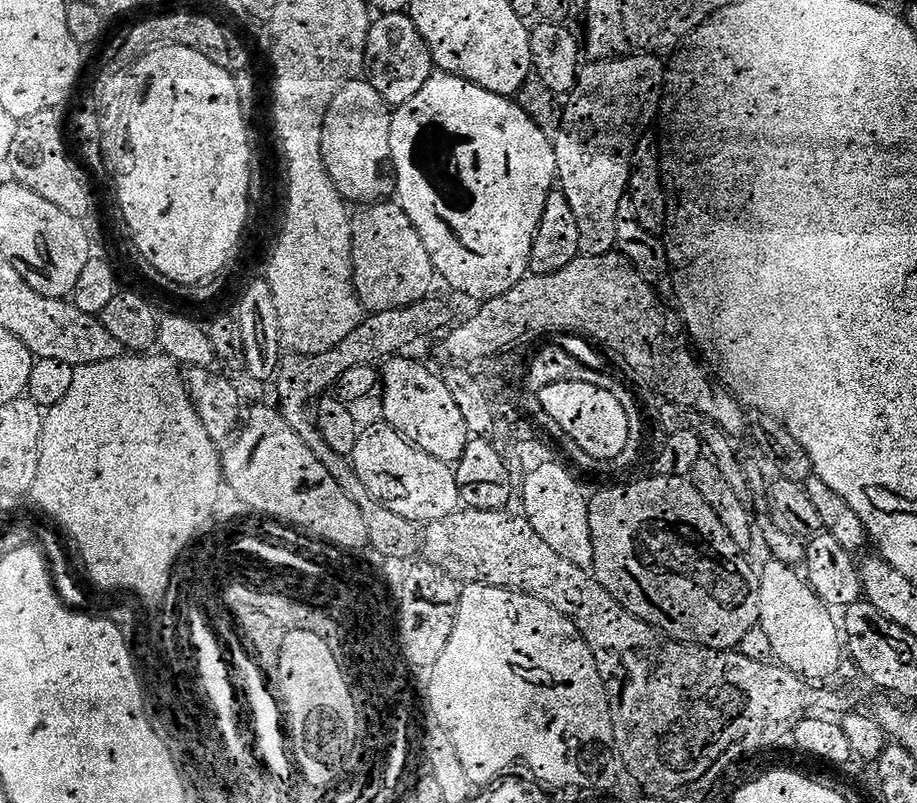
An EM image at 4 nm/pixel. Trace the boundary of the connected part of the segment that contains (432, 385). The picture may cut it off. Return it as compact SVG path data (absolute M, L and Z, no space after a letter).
M401 354L385 363L382 368L382 390L384 388L384 416L389 428L394 428L399 436L411 442L416 448L421 448L426 454L438 458L442 463L455 466L462 458L470 439L466 421L454 403L450 390L446 390L446 382L436 376L424 364L416 360L407 360L407 355Z

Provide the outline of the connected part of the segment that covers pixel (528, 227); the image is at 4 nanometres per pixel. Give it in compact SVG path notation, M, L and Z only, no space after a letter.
M439 70L433 71L432 77L426 82L426 86L422 86L422 90L418 90L418 94L415 98L415 103L405 104L397 107L392 112L391 124L390 124L390 150L388 151L391 167L396 167L396 196L395 199L400 205L400 209L410 218L410 222L414 226L414 230L418 230L418 238L422 238L422 246L426 246L426 254L430 254L430 262L436 268L436 275L442 281L445 280L450 287L456 292L461 292L464 296L469 296L470 299L476 300L475 302L483 302L486 300L493 300L498 298L502 294L506 294L506 290L510 290L514 286L518 286L518 282L523 280L525 276L529 275L528 263L531 258L531 247L534 246L536 232L539 229L539 223L542 222L543 211L546 210L547 199L554 193L554 187L556 184L556 168L557 158L555 143L553 139L547 134L539 123L531 120L531 117L526 114L524 110L520 108L520 105L516 103L515 99L499 96L494 94L490 90L486 90L482 86L477 84L471 84L468 80L463 80L460 76L452 76L448 72L442 72Z

